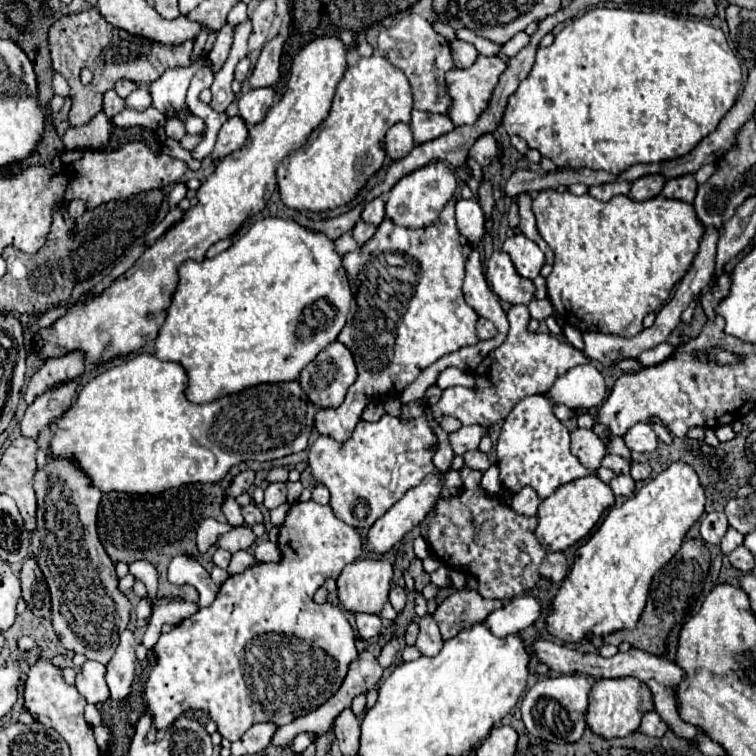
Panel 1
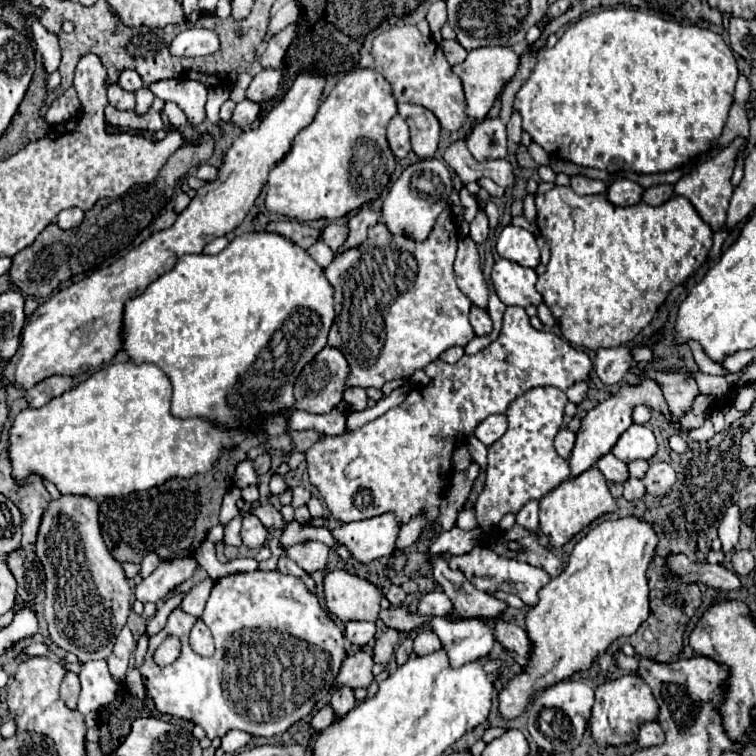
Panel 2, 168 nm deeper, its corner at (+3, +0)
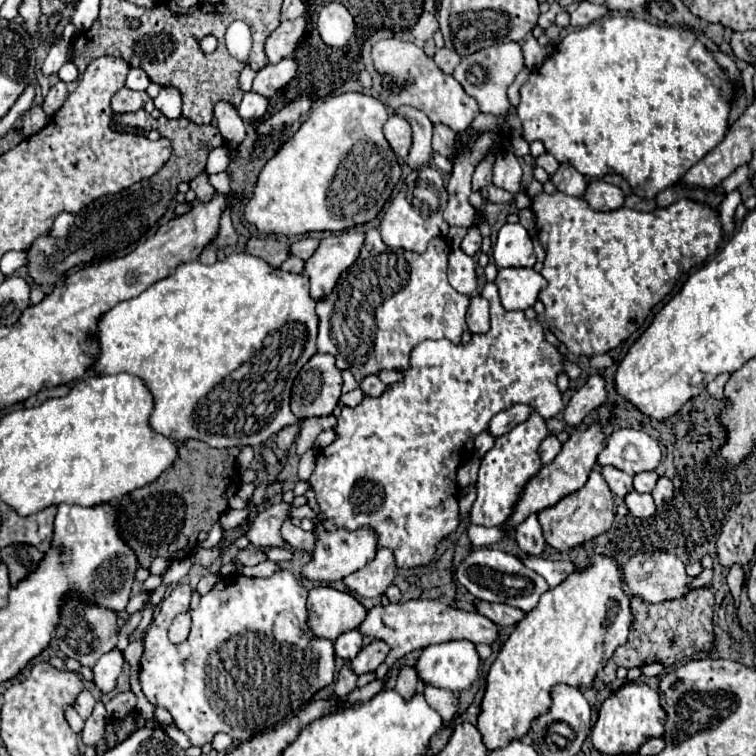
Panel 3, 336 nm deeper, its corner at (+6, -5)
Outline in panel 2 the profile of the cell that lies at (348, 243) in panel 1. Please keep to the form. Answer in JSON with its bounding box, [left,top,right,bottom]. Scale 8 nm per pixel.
[306,242,334,268]

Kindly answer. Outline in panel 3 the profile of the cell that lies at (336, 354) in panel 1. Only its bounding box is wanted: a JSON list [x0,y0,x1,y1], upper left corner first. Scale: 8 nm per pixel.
[291,355,343,419]

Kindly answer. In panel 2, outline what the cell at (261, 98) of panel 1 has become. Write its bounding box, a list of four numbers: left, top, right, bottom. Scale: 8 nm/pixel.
[246,70,282,102]

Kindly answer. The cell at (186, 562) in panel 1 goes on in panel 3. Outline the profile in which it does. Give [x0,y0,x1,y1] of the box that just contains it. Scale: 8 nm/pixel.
[127,591,149,615]

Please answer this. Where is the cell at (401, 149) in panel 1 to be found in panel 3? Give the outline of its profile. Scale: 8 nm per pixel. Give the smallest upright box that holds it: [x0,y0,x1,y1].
[383,115,411,161]

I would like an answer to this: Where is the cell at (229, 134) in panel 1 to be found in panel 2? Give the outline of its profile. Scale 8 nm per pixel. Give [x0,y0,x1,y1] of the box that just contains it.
[232,98,260,128]

